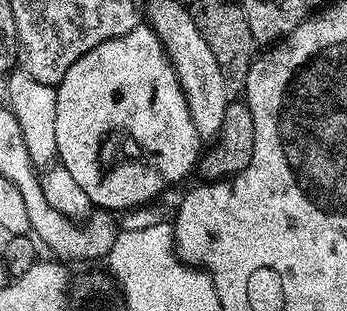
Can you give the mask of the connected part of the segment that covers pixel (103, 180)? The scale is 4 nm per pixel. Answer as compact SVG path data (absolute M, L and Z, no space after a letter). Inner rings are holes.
M141 22L134 30L130 30L130 34L110 38L106 42L94 46L94 50L82 54L82 58L78 58L78 62L74 62L74 66L70 66L70 70L66 70L66 74L60 79L60 83L55 85L55 89L57 113L54 114L54 127L59 167L70 170L72 177L78 181L78 186L82 186L86 198L90 198L90 202L97 209L119 214L119 212L126 211L127 208L136 208L139 204L148 204L155 196L162 195L171 184L186 179L197 167L202 155L202 141L194 130L194 122L190 122L190 110L186 106L186 98L180 88L176 71L172 68L168 55L164 52L158 34L154 34L154 30L148 27L147 23Z

